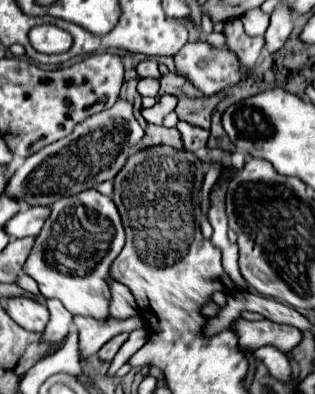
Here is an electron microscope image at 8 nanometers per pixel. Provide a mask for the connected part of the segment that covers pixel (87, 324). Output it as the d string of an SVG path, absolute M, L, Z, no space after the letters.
M76 315L74 325L80 331L80 353L82 357L88 357L92 353L98 353L98 349L114 335L124 331L130 333L136 327L144 327L144 321L140 315L128 319L92 319L88 315Z

